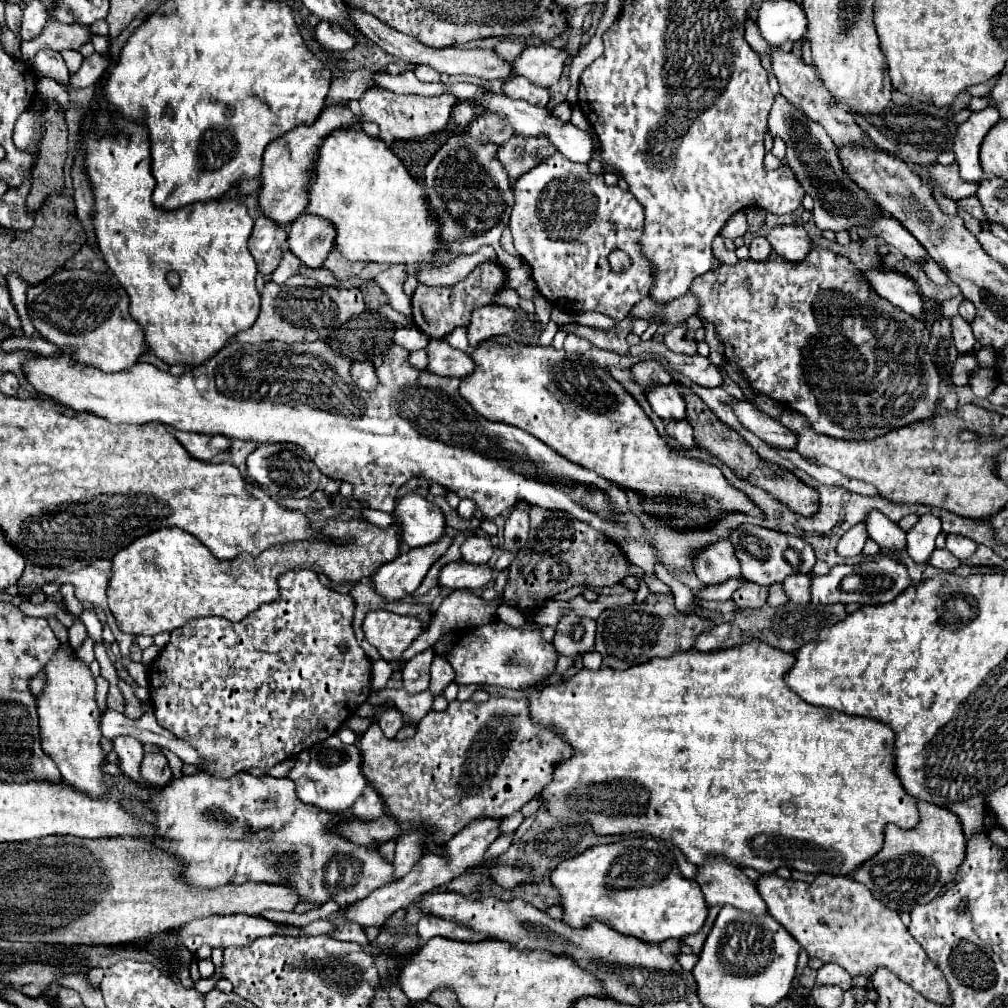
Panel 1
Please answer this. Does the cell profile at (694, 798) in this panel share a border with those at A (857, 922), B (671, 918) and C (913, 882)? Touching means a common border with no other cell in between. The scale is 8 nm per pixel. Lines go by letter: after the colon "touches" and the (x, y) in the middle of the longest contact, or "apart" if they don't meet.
A: touches (833, 874)
B: touches (662, 839)
C: touches (883, 835)

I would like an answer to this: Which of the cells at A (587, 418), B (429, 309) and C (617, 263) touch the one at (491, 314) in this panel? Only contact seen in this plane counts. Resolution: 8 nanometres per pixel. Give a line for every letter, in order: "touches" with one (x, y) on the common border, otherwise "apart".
A: touches (513, 340)
B: touches (476, 308)
C: apart

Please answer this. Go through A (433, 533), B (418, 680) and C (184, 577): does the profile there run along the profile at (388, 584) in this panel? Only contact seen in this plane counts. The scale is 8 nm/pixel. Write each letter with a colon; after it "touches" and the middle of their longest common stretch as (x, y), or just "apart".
A: touches (426, 544)
B: apart
C: touches (387, 562)

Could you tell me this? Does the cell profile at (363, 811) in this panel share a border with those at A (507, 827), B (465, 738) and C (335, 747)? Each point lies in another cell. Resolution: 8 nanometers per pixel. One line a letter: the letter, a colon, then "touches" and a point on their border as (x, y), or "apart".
A: apart
B: touches (380, 797)
C: touches (358, 798)

